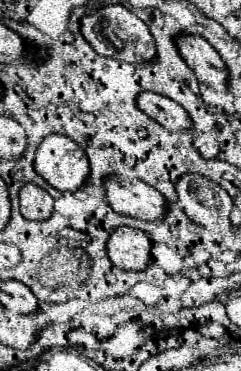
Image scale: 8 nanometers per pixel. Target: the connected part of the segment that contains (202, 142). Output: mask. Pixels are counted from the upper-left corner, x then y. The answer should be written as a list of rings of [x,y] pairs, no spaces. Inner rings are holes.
[[[196,133],[192,143],[200,151],[200,155],[206,159],[214,159],[218,155],[218,141],[210,133]]]

